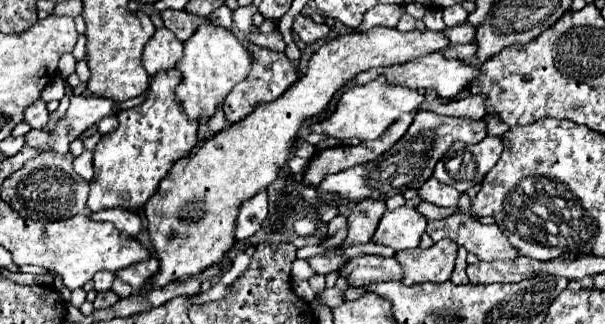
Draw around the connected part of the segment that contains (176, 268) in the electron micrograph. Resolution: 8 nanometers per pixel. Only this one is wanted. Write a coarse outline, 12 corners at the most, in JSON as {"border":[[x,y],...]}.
{"border":[[376,26],[320,46],[272,102],[176,160],[144,206],[160,270],[216,264],[244,200],[364,70],[444,50]]}

